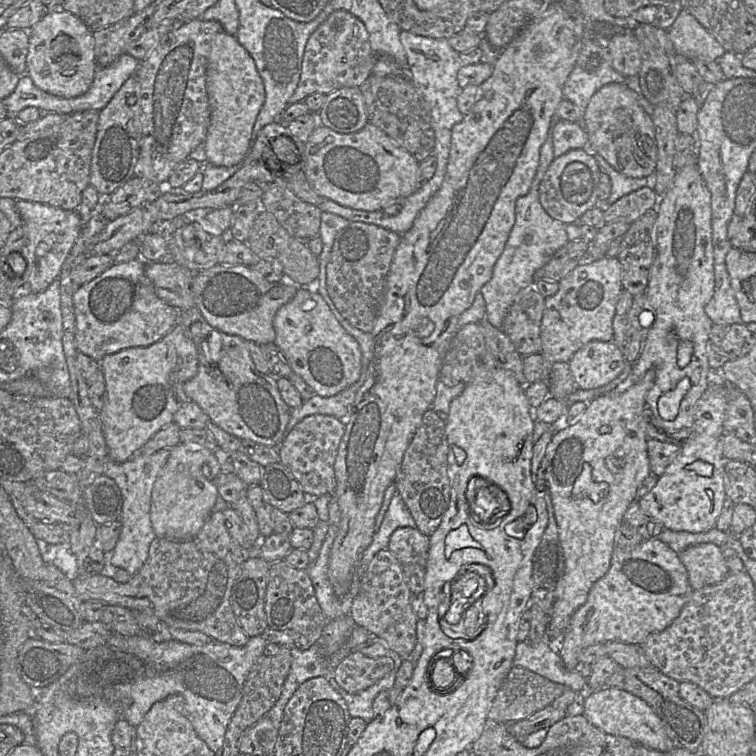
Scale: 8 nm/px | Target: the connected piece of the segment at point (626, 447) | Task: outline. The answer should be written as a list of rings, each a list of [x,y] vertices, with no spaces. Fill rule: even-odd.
[[[650,369],[634,383],[629,383],[624,388],[616,388],[592,400],[577,420],[562,424],[547,445],[541,465],[546,486],[550,492],[559,542],[565,559],[562,594],[553,604],[547,628],[547,638],[552,642],[558,642],[562,638],[572,615],[585,603],[593,584],[609,570],[616,531],[623,522],[624,514],[630,504],[638,500],[637,489],[651,473],[644,412],[647,408],[646,396],[654,385],[655,377],[655,369]],[[586,463],[591,466],[593,481],[608,485],[606,493],[598,501],[593,501],[589,497],[578,497],[581,494],[575,494],[573,491],[576,479]]]

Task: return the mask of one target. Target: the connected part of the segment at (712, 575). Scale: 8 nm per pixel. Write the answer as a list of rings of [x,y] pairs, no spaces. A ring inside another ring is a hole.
[[[713,543],[688,547],[679,557],[687,570],[693,590],[717,584],[729,573],[722,549]]]

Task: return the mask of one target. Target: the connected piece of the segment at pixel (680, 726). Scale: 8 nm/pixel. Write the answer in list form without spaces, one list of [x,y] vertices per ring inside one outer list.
[[[654,666],[618,669],[607,680],[605,687],[616,687],[625,690],[644,700],[660,719],[667,735],[676,746],[691,752],[700,750],[700,745],[706,729],[704,711],[686,702],[679,694],[677,680],[664,675]]]

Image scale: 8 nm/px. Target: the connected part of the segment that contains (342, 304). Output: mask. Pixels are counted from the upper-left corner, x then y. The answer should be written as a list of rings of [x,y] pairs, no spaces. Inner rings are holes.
[[[350,222],[335,236],[326,266],[326,289],[340,314],[363,332],[370,333],[374,328],[386,277],[400,239],[401,234],[364,222]]]

